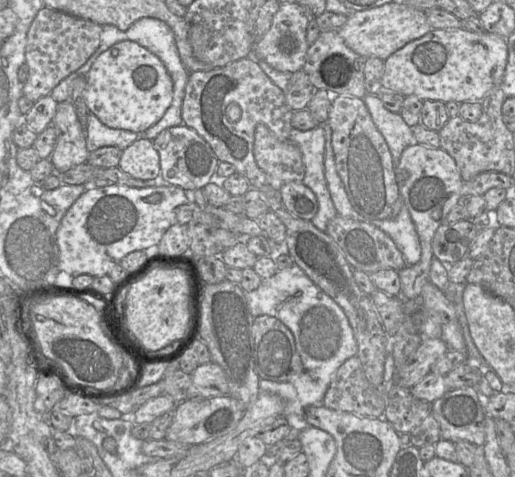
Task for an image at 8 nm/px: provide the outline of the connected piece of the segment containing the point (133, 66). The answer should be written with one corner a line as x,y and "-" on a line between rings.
124,40
101,53
86,75
85,103
104,125
142,133
156,124
172,103
173,84
163,62
137,42

